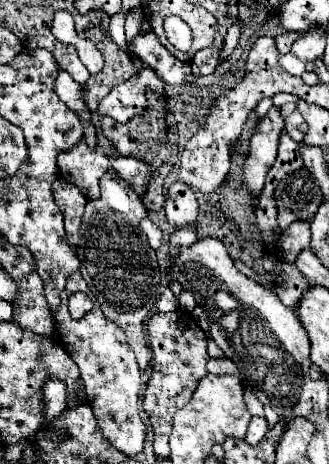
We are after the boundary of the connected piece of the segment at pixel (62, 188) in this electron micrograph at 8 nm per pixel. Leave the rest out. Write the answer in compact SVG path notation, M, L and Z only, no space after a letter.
M57 178L53 182L53 198L57 200L57 206L65 218L65 226L69 228L67 240L75 248L79 242L79 226L87 198L75 184L69 184L65 178Z

